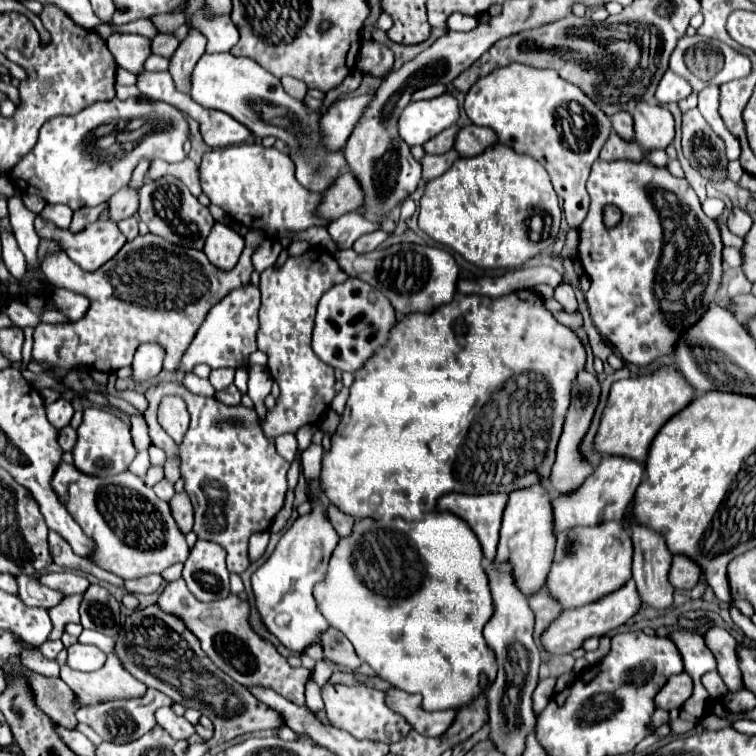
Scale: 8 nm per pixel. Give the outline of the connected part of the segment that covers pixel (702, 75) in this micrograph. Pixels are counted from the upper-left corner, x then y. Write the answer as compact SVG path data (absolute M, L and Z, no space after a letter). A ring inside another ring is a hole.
M682 36L670 56L670 70L674 74L678 74L680 78L688 80L688 84L692 86L692 92L700 92L706 86L722 86L730 80L738 80L750 74L750 60L736 52L734 48L726 46L720 40L700 40L700 36ZM698 76L698 78L696 78Z

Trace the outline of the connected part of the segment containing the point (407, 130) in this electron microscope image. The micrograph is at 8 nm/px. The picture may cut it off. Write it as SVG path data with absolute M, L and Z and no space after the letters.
M444 94L432 100L410 102L398 118L398 134L412 148L422 146L458 120L458 102Z

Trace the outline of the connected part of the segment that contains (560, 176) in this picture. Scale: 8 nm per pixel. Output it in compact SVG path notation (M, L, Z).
M524 64L502 66L476 80L466 94L464 112L476 126L492 128L500 144L506 144L518 154L532 156L546 168L562 202L568 226L578 228L590 206L586 192L590 166L598 158L604 140L608 140L610 118L580 88L560 80L556 72Z

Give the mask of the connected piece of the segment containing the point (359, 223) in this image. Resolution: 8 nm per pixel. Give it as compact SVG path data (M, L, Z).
M348 212L344 216L338 218L338 222L332 222L328 226L328 234L332 236L332 240L336 242L338 250L350 250L352 244L364 236L364 234L370 234L374 230L378 230L380 224L378 222L372 222L356 212Z

